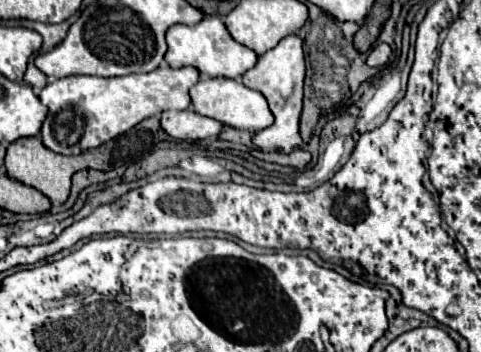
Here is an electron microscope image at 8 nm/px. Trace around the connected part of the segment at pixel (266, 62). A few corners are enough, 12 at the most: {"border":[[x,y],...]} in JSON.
{"border":[[299,36],[265,52],[243,84],[267,98],[273,126],[259,150],[291,152],[303,144],[305,54]]}

